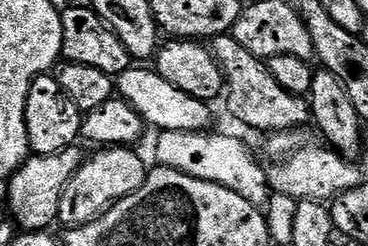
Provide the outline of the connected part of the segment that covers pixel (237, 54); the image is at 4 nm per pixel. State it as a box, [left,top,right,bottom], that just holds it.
[211,35,312,135]

